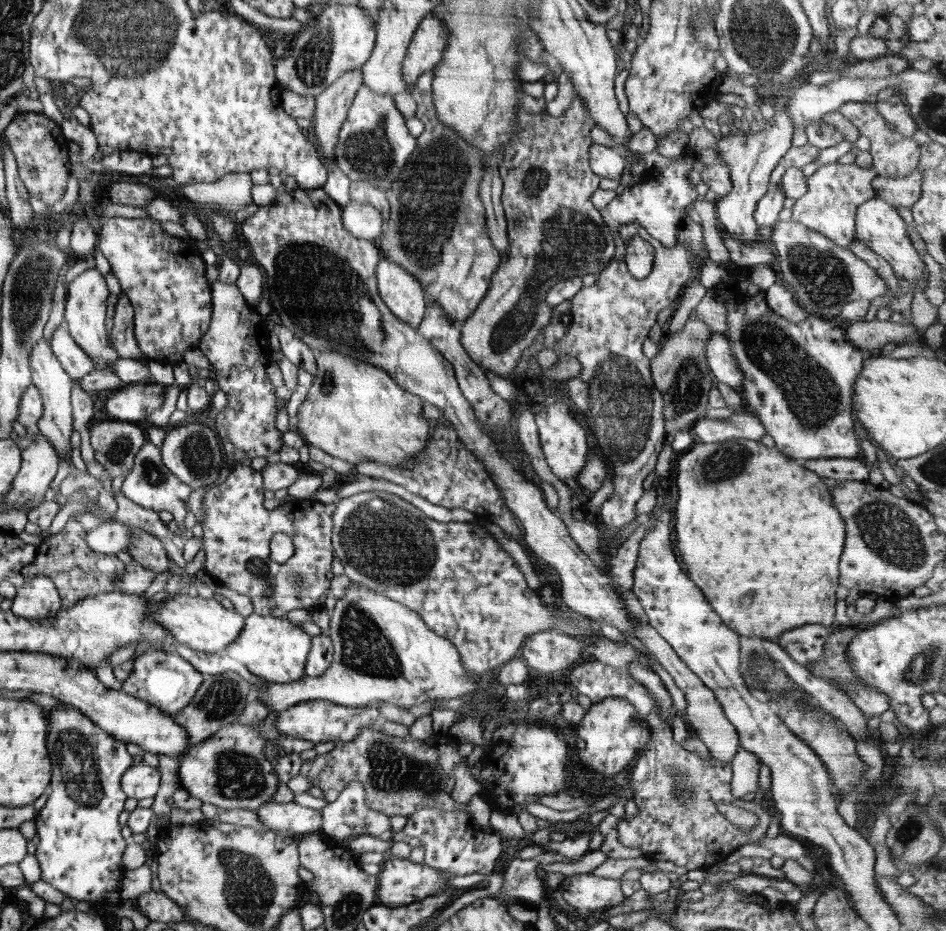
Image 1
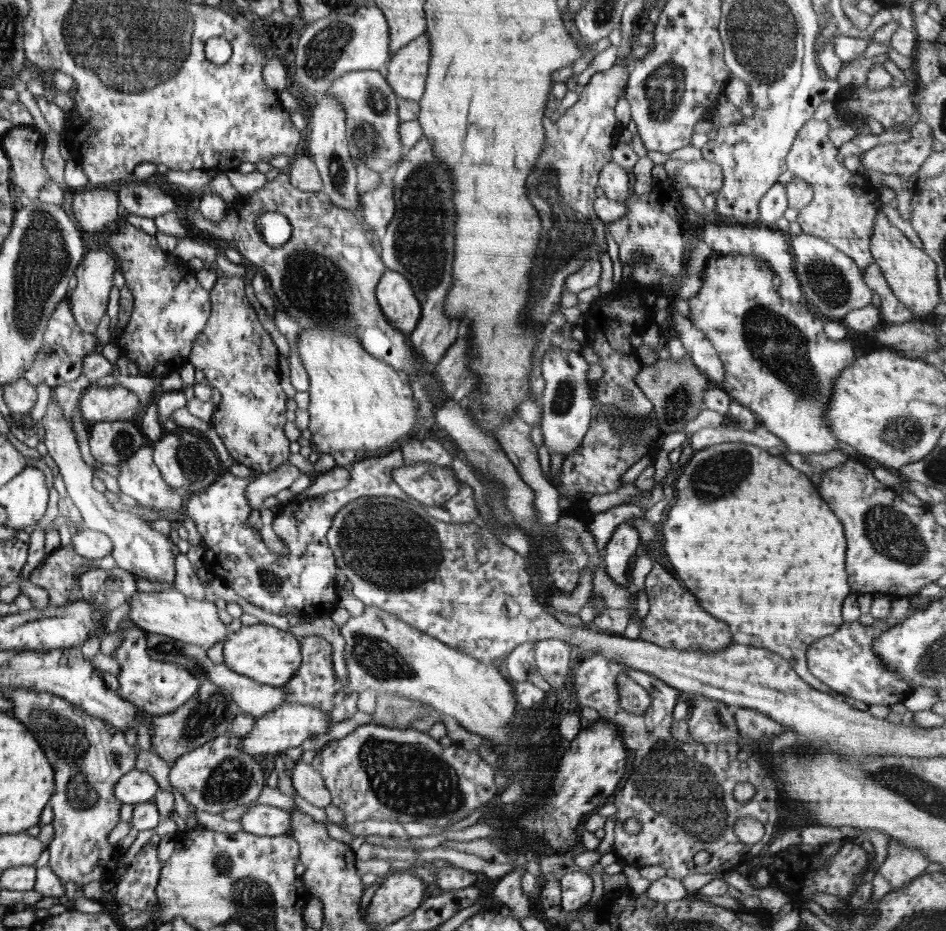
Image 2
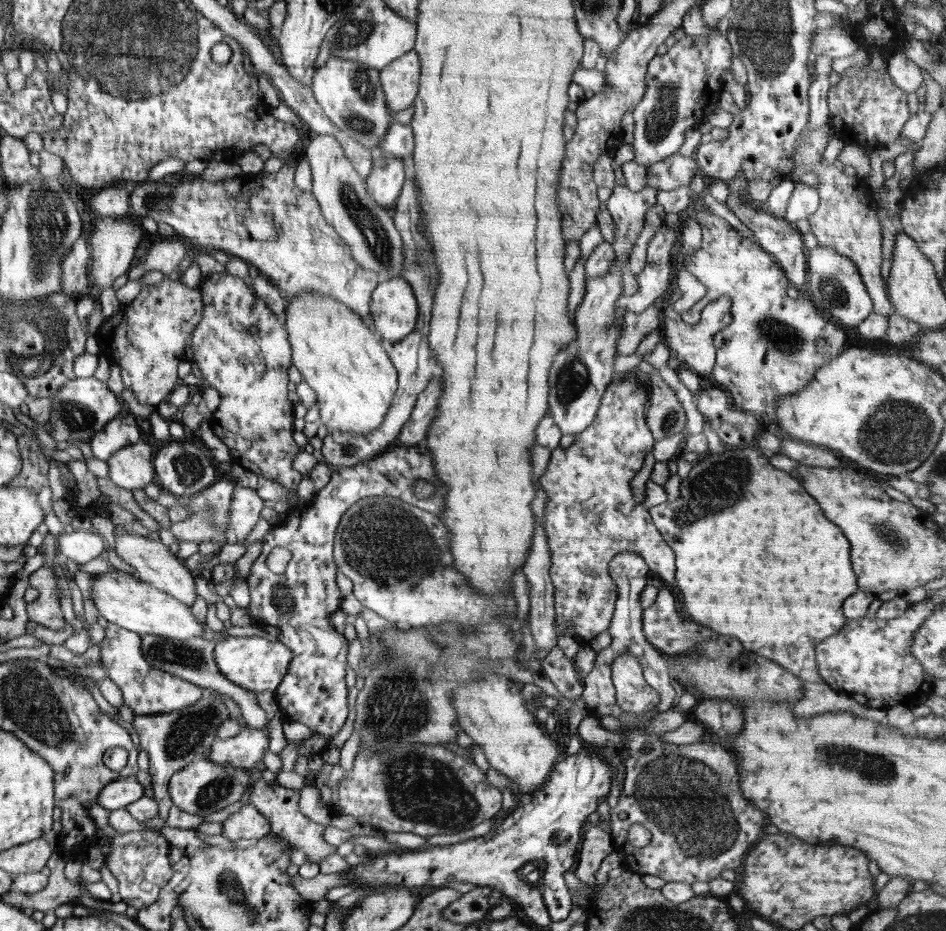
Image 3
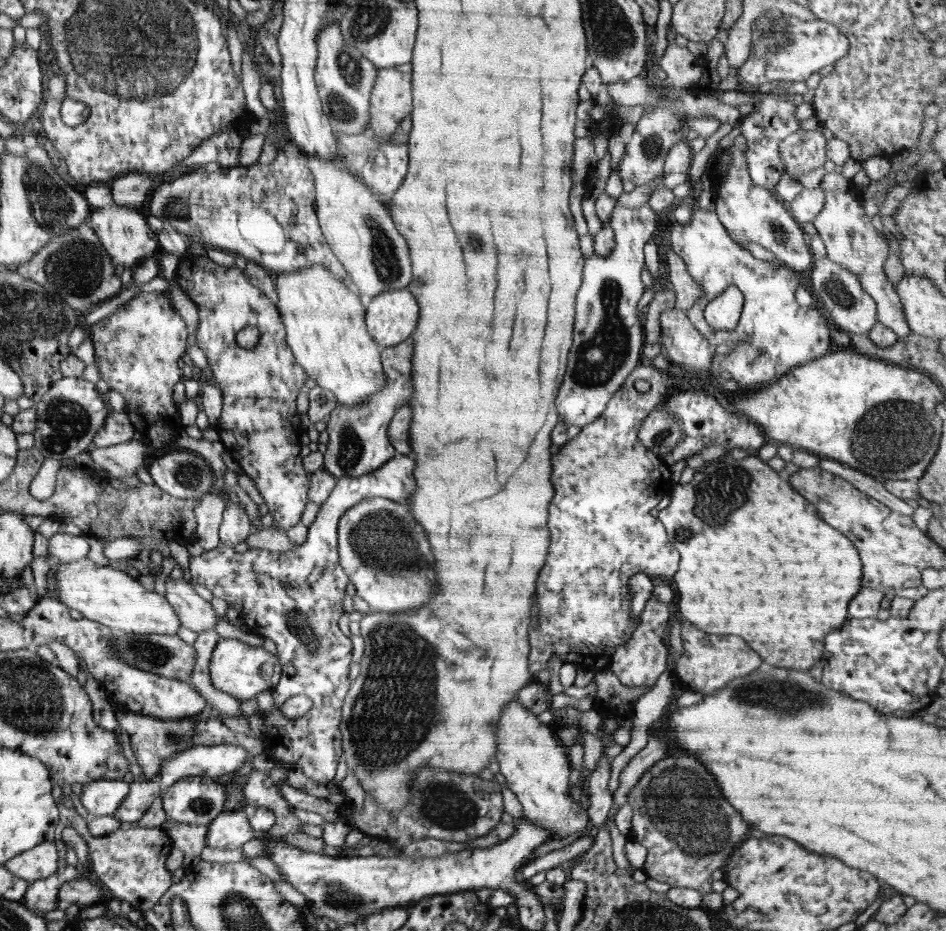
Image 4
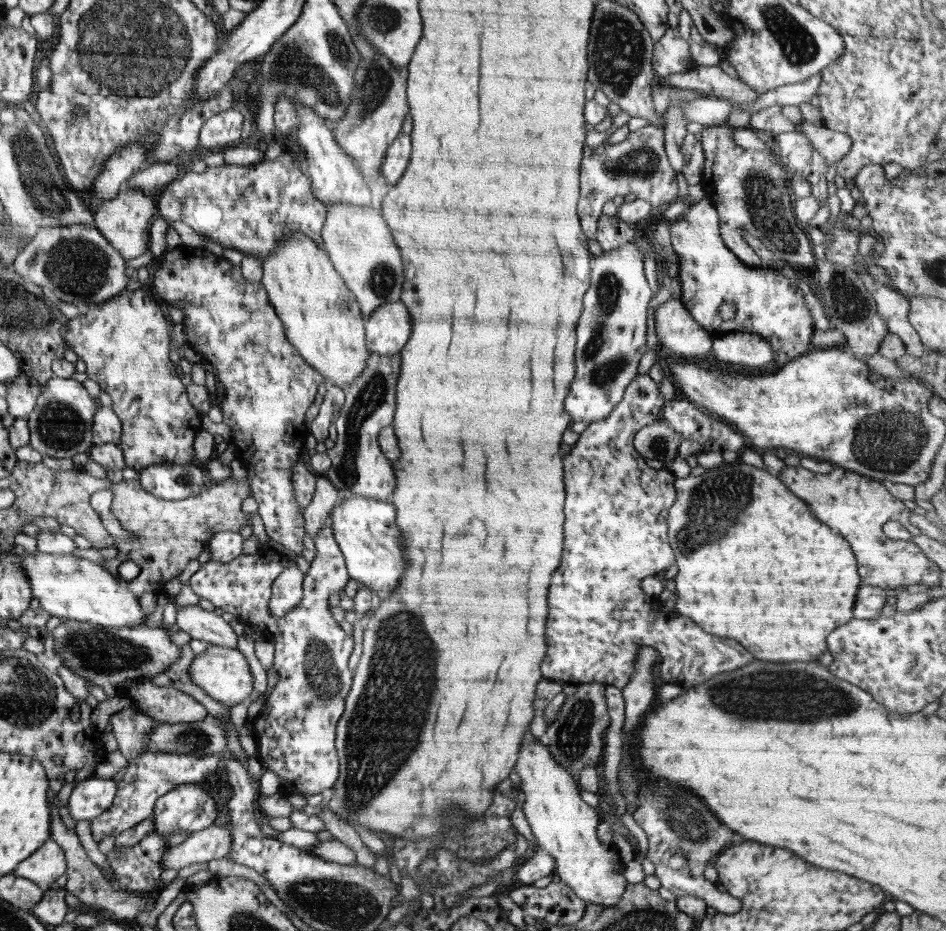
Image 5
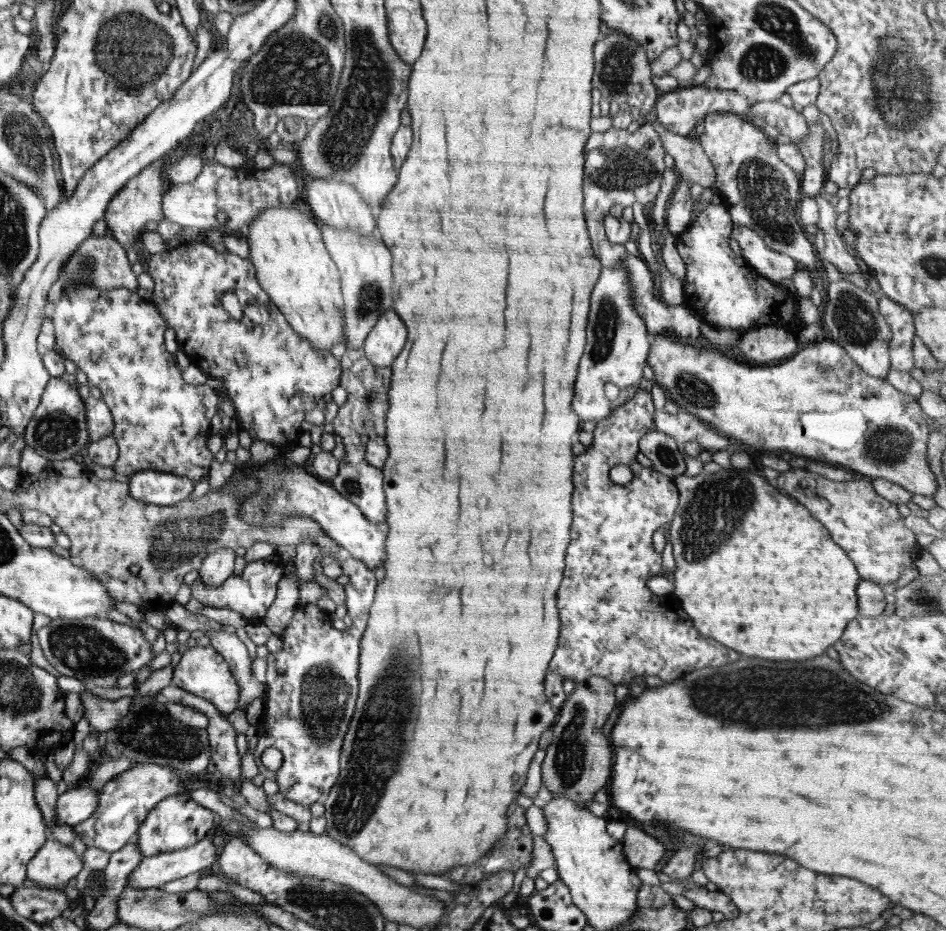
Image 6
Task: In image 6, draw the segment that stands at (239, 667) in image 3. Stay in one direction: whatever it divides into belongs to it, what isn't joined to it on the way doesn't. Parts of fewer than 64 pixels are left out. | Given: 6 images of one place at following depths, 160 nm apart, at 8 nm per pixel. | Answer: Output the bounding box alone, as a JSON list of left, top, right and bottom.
[172,645,241,716]

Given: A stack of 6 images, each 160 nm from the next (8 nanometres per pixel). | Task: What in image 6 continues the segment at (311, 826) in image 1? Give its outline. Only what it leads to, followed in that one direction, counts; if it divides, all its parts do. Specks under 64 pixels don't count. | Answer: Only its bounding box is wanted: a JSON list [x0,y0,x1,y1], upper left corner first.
[126,837,218,890]

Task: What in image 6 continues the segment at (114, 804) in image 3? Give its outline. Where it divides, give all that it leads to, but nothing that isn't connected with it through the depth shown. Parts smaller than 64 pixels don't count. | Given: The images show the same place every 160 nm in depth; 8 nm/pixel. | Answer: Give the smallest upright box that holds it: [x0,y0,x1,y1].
[56,784,99,827]

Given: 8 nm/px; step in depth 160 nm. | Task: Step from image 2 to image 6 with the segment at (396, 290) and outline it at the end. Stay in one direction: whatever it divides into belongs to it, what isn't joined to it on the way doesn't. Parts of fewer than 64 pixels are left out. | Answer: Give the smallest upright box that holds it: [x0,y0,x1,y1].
[362,308,407,368]

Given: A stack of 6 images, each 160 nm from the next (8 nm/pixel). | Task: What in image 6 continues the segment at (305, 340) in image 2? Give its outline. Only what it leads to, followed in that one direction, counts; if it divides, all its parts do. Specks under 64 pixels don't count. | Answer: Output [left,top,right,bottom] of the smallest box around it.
[243,208,345,352]

